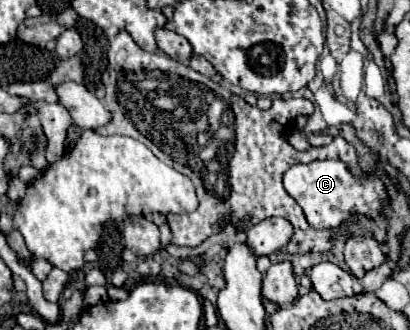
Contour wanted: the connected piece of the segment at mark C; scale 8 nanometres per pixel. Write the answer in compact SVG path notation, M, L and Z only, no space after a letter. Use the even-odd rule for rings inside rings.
M313 161L313 163L307 163L307 165L301 165L301 163L293 165L283 175L283 187L299 203L299 207L303 209L303 213L307 217L307 223L315 229L339 227L343 221L347 221L355 213L361 213L365 217L377 217L381 213L381 209L385 207L385 203L387 203L385 187L377 177L355 179L341 161Z

